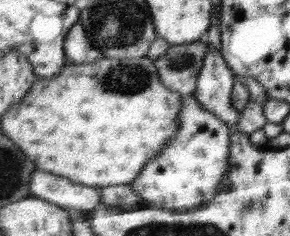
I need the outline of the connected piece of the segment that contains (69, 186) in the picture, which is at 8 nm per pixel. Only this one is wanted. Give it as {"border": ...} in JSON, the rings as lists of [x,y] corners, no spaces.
{"border":[[[35,170],[29,182],[29,196],[35,196],[70,210],[90,211],[99,204],[99,187],[75,183],[63,176]]]}

